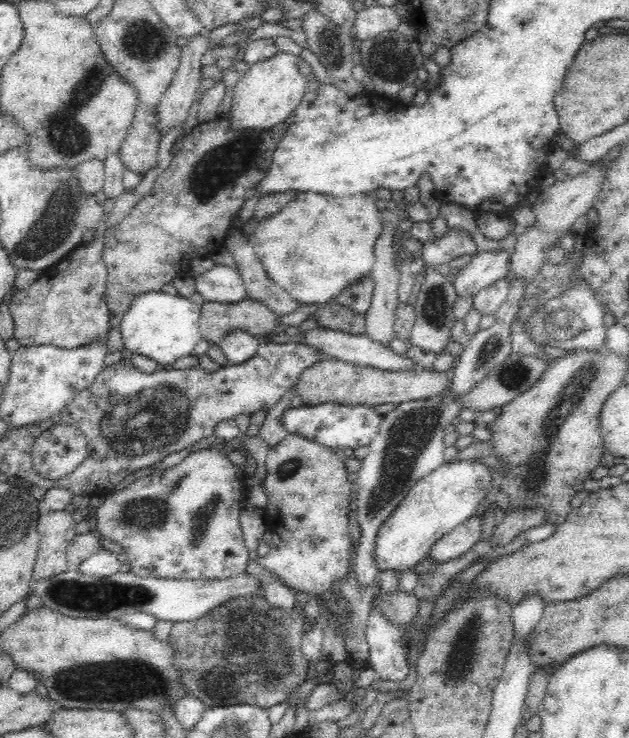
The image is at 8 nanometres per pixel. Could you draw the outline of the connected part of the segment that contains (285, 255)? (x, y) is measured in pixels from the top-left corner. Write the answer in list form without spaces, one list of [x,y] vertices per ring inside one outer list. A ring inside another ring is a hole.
[[[302,192],[280,212],[258,222],[249,241],[268,277],[293,300],[324,306],[372,271],[374,240],[381,231],[379,212],[368,194],[338,198]]]

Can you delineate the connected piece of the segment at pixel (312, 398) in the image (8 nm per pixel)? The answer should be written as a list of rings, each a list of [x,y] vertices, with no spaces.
[[[329,359],[315,362],[302,371],[296,384],[296,394],[307,406],[318,404],[382,405],[429,399],[437,394],[447,393],[451,383],[449,374],[442,374],[434,370],[378,370],[370,366],[350,364],[338,359]]]

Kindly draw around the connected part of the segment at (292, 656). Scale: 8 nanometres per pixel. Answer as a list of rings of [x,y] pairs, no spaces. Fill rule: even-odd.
[[[256,593],[249,597],[236,597],[224,601],[196,620],[174,623],[168,641],[174,647],[174,663],[180,669],[180,681],[188,694],[200,698],[207,707],[252,704],[269,709],[275,704],[288,701],[298,685],[312,674],[313,669],[309,662],[302,658],[300,634],[306,630],[302,618],[298,620],[298,614],[294,614],[295,610],[274,608],[268,604],[264,595]]]

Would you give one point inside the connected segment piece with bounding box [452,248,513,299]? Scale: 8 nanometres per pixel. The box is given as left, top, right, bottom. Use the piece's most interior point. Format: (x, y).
(485, 268)

